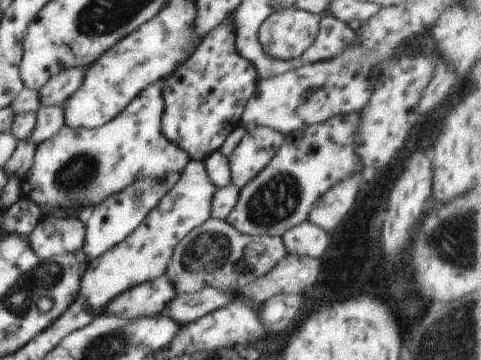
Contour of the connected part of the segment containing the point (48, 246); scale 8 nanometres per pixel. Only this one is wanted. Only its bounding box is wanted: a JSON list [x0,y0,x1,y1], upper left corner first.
[29,215,85,259]

